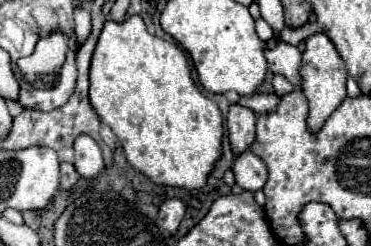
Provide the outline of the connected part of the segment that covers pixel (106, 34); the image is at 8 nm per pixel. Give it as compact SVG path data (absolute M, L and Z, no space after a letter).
M131 16L125 22L107 22L101 30L97 48L91 60L89 100L101 122L109 124L123 146L127 162L155 184L199 190L207 184L223 146L223 118L213 100L203 96L191 78L191 68L185 50L163 38L151 36L141 16Z

